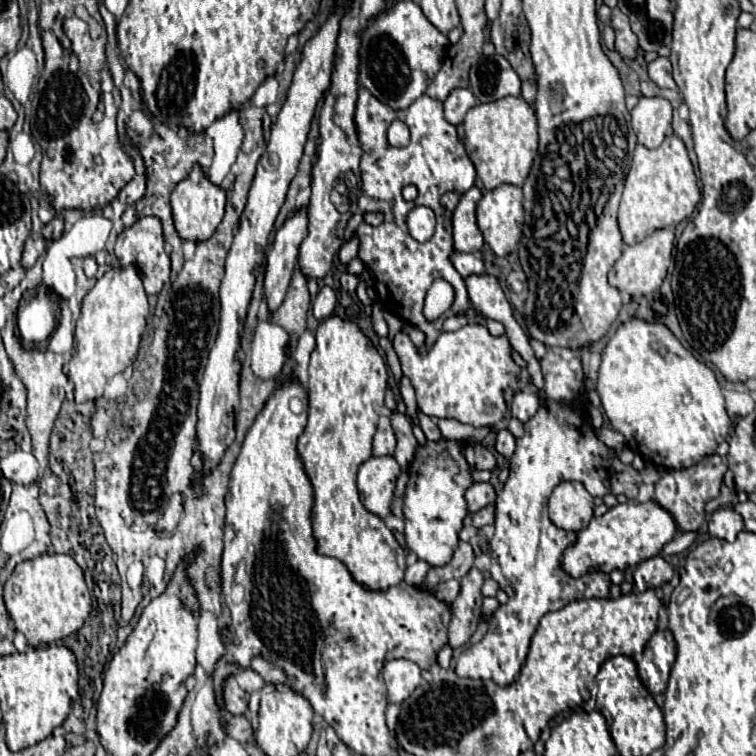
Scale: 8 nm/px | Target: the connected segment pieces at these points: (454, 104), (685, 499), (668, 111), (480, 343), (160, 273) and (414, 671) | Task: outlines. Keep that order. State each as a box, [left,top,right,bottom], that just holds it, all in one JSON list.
[[445,89,477,125],[653,455,727,531],[631,97,673,149],[395,325,519,429],[115,215,171,295],[383,659,421,703]]

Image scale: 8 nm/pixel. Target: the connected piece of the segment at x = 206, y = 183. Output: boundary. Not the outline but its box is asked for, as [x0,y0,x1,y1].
[171,165,227,241]

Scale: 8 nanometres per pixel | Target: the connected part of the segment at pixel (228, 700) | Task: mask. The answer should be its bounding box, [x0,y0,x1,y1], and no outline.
[225,677,247,715]

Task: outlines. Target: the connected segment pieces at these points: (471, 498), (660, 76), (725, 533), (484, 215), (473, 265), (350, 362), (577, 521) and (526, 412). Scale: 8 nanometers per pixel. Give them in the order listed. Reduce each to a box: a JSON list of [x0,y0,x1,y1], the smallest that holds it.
[[465,483,495,513],[649,57,677,89],[709,507,743,541],[477,185,523,257],[451,251,485,275],[297,317,405,591],[549,481,593,531],[511,391,539,421]]

